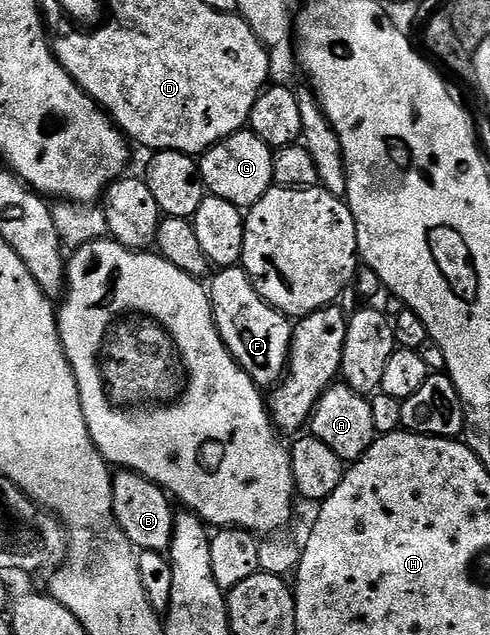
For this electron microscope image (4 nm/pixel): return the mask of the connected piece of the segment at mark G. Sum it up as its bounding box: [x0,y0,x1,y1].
[200,130,274,210]

